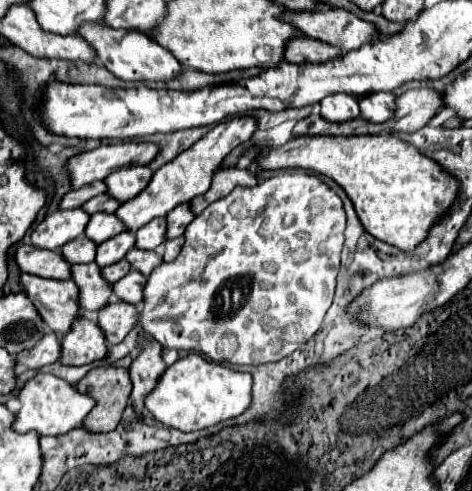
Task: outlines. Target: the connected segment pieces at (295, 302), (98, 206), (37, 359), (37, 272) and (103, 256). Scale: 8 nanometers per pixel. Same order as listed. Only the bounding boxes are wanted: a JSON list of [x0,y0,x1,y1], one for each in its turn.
[[136,170,346,364],[82,194,120,214],[16,332,60,370],[14,244,70,280],[96,232,134,266]]

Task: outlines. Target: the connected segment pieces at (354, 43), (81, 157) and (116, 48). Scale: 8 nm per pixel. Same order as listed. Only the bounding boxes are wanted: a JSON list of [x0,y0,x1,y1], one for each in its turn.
[[282,10,380,52],[66,142,158,188],[78,24,182,82]]

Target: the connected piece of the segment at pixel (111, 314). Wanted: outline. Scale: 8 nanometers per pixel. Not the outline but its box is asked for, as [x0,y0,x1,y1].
[96,302,136,346]

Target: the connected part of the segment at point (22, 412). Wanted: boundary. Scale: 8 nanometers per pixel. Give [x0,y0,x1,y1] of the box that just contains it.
[14,374,94,436]

